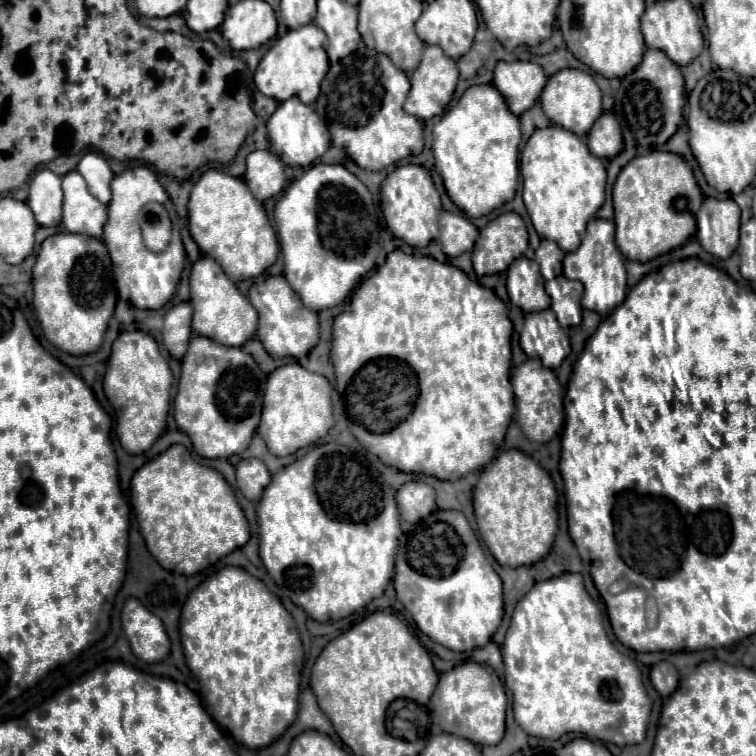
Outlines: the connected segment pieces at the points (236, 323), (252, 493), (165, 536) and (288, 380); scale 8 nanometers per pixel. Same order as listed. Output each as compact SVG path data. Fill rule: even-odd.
M201 256L189 276L191 284L191 306L193 306L193 332L211 338L213 342L221 342L225 346L243 346L247 340L255 336L257 330L257 312L253 310L247 296L243 296L235 282L227 278L227 274L213 262L209 256Z
M257 458L241 460L237 466L237 486L243 492L243 496L251 502L257 502L269 484L271 474L265 468L265 464Z
M173 444L169 450L149 460L143 468L139 468L133 474L131 506L135 510L141 534L153 558L165 570L171 570L183 576L193 576L205 570L207 566L215 564L219 558L241 548L249 540L249 522L235 498L233 488L225 482L225 478L217 470L195 462L183 444Z
M291 362L277 368L265 386L265 402L257 434L265 440L275 456L289 456L297 450L323 438L333 426L331 412L331 384L325 376L305 370L301 364Z

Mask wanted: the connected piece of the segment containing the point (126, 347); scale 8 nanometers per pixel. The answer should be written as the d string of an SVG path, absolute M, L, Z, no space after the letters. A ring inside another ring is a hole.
M123 332L113 342L107 374L103 380L105 396L117 412L117 436L129 454L147 452L163 434L169 414L169 390L173 374L167 360L161 356L157 342L145 332Z

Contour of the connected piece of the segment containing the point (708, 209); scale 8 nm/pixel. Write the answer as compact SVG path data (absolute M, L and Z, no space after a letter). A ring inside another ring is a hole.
M705 198L701 212L707 216L707 226L699 230L699 214L697 214L697 238L701 246L713 254L715 258L727 260L739 244L739 216L741 210L735 204L735 200L717 200L717 198Z

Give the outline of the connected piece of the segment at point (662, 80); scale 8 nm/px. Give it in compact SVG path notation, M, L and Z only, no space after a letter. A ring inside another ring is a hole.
M647 50L641 66L621 80L621 88L615 94L615 114L627 126L625 148L635 150L639 146L661 146L665 144L683 120L685 106L685 80L675 62L669 62L661 50Z

